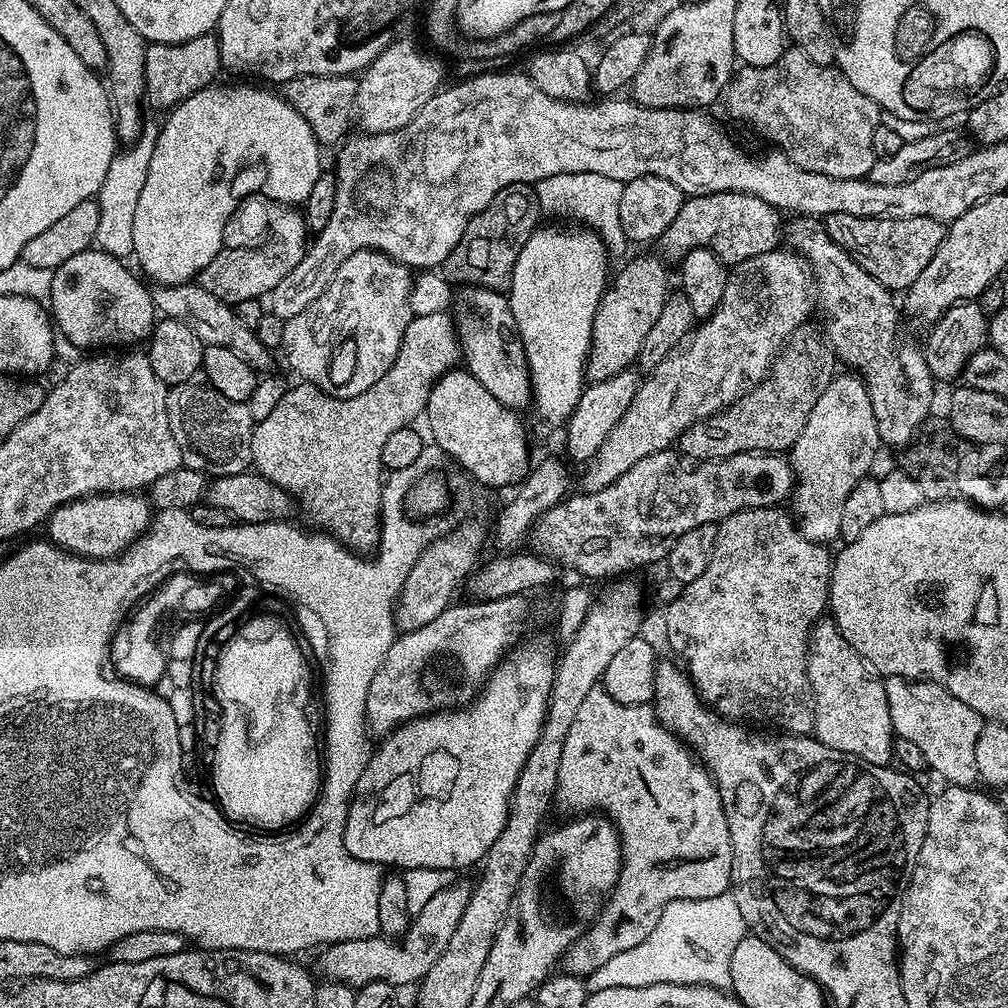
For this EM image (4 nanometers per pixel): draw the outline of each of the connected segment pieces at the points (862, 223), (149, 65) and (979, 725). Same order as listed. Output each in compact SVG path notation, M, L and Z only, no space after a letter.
M830 214L823 217L822 223L834 243L893 294L907 290L918 274L930 266L930 258L934 258L938 246L942 246L946 231L945 225L934 218L879 220L858 218L854 214Z
M209 34L181 44L148 44L144 50L144 99L147 107L171 110L198 90L209 87L222 72L220 41Z
M890 676L884 680L884 689L886 690L886 698L890 706L890 718L892 719L892 731L896 736L906 738L906 742L915 742L922 750L922 754L926 758L928 768L936 771L938 775L952 786L972 786L978 780L978 762L974 762L974 746L978 746L978 734L984 729L985 721L980 717L974 709L966 706L966 702L958 702L958 698L954 698L954 694L950 694L941 684L934 684L931 680L904 680L900 676Z

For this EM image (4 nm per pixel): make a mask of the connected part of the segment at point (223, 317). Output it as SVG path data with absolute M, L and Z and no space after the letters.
M199 282L156 286L151 293L153 306L161 317L190 326L204 345L226 346L226 350L234 350L234 354L255 368L257 373L264 374L271 369L268 367L272 364L272 356L264 349L263 342L252 333L255 332L253 325L242 322L233 305L222 302L222 298L214 298L214 294L210 294L210 290L203 288Z

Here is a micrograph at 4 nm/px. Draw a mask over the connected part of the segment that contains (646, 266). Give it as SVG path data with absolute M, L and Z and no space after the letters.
M642 254L630 259L617 276L615 273L611 277L608 287L604 289L592 326L592 345L588 351L586 369L589 381L612 378L614 374L631 369L639 359L642 344L670 294L665 261L658 258Z

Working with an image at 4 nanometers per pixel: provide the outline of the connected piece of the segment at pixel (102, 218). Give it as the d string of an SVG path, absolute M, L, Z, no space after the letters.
M145 121L143 130L135 143L117 151L115 158L106 170L102 186L99 188L96 201L99 206L99 224L95 235L95 245L118 259L125 259L133 253L133 224L135 207L138 206L139 195L146 182L150 168L151 155L154 154L155 143L160 133L159 123Z

